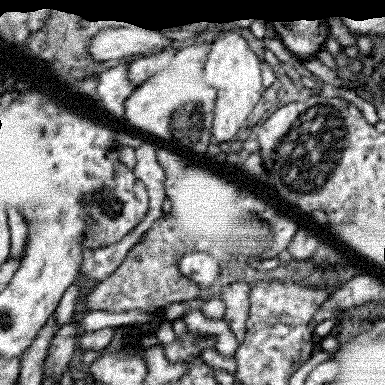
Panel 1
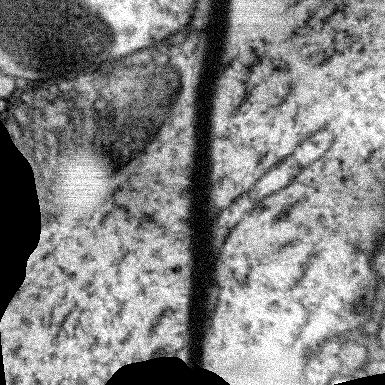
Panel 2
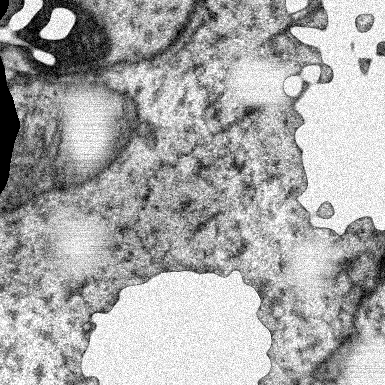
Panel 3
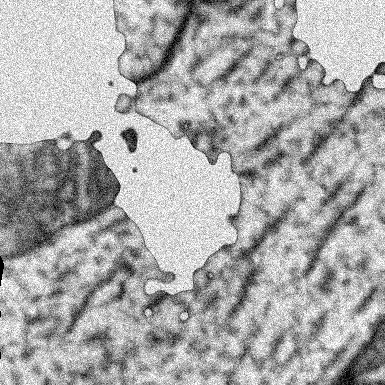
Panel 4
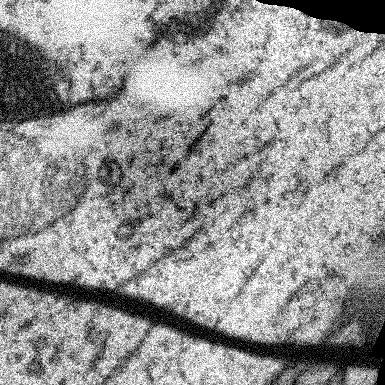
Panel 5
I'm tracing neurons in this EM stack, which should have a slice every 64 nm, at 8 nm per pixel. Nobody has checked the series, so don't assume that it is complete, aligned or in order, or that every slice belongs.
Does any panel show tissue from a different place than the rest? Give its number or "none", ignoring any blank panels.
1

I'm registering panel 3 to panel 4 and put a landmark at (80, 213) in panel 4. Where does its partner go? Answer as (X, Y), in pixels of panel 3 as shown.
(62, 181)

